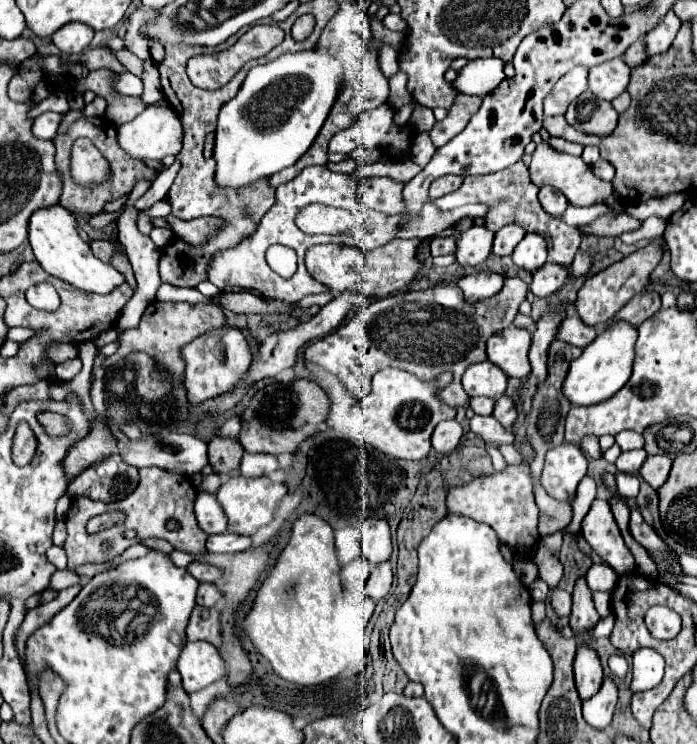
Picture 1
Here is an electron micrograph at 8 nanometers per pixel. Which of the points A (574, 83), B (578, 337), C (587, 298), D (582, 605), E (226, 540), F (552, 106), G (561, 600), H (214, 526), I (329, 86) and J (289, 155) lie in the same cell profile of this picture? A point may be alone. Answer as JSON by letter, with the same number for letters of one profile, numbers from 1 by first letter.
{"A":1,"B":2,"C":3,"D":4,"E":5,"F":1,"G":6,"H":7,"I":8,"J":8}

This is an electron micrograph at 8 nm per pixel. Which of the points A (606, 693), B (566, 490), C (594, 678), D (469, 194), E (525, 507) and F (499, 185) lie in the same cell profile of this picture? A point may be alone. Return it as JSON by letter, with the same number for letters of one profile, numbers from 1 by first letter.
{"A":1,"B":2,"C":3,"D":4,"E":5,"F":4}

